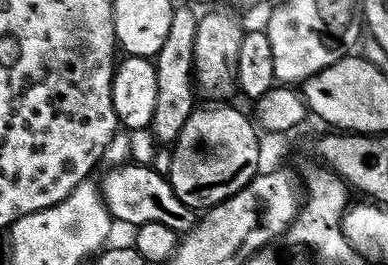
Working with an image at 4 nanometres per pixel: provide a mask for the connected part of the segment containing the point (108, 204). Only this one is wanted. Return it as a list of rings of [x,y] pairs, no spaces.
[[[115,164],[107,171],[106,178],[100,181],[102,203],[107,214],[115,222],[123,221],[124,224],[130,225],[129,227],[137,227],[144,223],[164,223],[164,227],[172,227],[175,231],[189,229],[192,224],[191,210],[183,208],[169,180],[149,164],[130,164]]]

